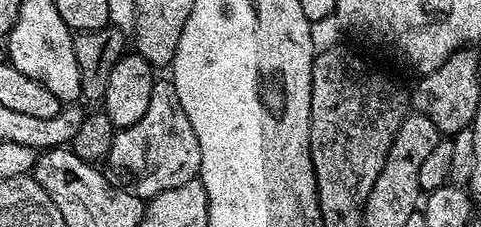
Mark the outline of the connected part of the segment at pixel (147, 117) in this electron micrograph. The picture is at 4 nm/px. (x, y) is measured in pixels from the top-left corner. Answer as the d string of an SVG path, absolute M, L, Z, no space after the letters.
M154 80L143 119L114 132L110 151L103 160L103 172L115 187L142 199L171 191L171 187L183 187L183 183L200 174L199 139L195 139L195 127L191 127L191 119L187 119L187 111L179 103L179 91L175 91L172 80Z

